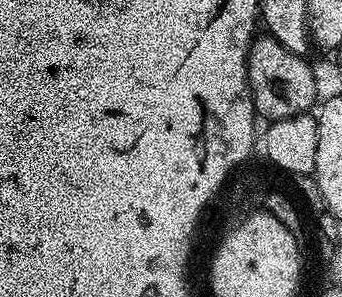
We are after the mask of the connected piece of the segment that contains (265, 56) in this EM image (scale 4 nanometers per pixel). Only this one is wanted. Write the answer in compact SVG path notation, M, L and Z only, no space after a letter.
M268 36L254 37L253 46L249 49L249 91L253 97L253 109L260 117L262 114L265 120L278 122L291 116L308 114L314 109L318 101L317 78L309 67L309 60L283 48L279 40Z

